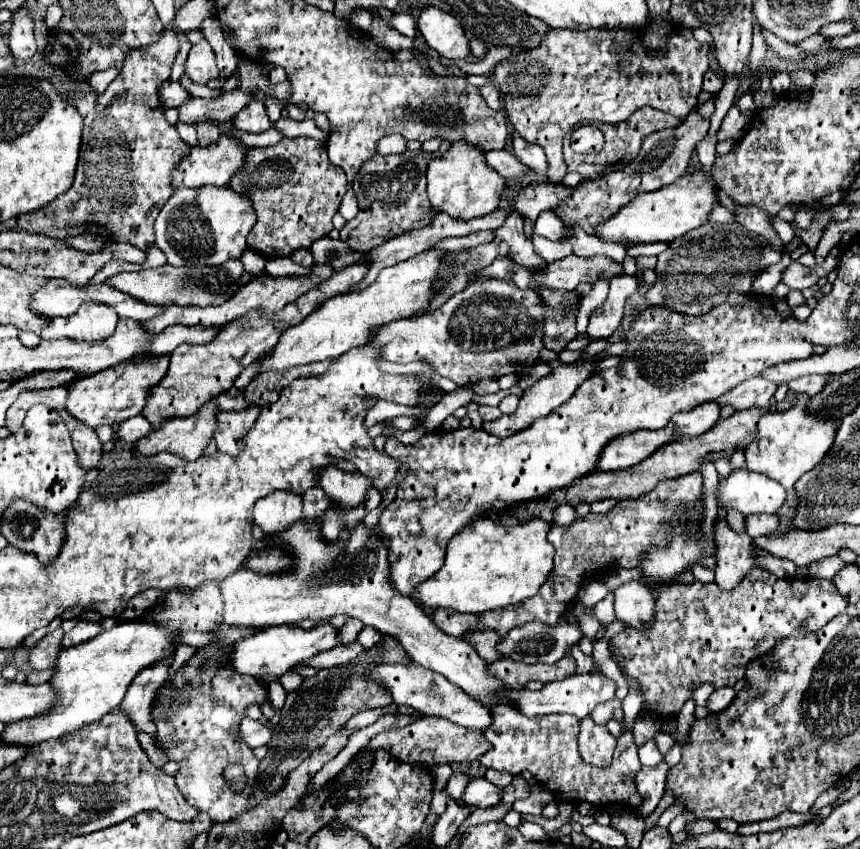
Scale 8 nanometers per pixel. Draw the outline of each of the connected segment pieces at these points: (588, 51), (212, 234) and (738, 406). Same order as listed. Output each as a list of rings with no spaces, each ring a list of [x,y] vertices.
[[[676,26],[670,34],[668,54],[652,56],[646,52],[642,42],[642,32],[636,30],[550,30],[542,46],[534,50],[526,50],[508,58],[496,66],[498,88],[504,94],[504,110],[514,126],[514,130],[528,142],[534,142],[544,148],[546,158],[550,162],[550,182],[558,182],[566,174],[566,164],[562,158],[562,140],[570,128],[584,120],[600,120],[606,124],[626,120],[634,110],[650,104],[662,112],[670,112],[676,118],[686,118],[694,106],[698,106],[698,92],[704,74],[710,68],[710,46],[694,40],[692,30],[684,26]]]
[[[202,186],[200,190],[176,190],[170,196],[170,202],[166,202],[154,222],[156,232],[156,246],[166,254],[168,264],[172,266],[218,266],[226,260],[240,258],[246,250],[246,236],[252,230],[256,222],[254,208],[250,206],[250,200],[242,194],[234,194],[230,188],[214,188],[214,186]]]
[[[756,376],[756,378],[750,378],[742,384],[738,384],[736,388],[728,390],[726,394],[718,396],[716,404],[722,406],[722,408],[732,406],[738,412],[752,408],[752,406],[770,408],[770,398],[774,396],[774,392],[776,392],[776,384],[766,382],[764,378]]]

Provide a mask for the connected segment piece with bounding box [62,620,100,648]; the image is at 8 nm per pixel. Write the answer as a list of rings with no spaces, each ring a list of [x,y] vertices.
[[[78,620],[74,624],[74,628],[70,632],[64,634],[62,644],[68,646],[76,646],[78,642],[84,642],[86,638],[94,638],[94,634],[100,634],[100,626],[96,620]]]

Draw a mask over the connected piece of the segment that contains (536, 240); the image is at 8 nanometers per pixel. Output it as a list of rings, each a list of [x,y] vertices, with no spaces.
[[[535,233],[532,238],[535,252],[546,262],[552,262],[573,254],[572,242],[570,243],[568,238],[563,238],[560,241],[562,242],[553,242]]]

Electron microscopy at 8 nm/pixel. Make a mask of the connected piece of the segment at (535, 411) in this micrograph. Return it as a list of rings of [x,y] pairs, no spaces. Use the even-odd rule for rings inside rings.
[[[592,340],[592,342],[588,342],[588,346],[584,348],[584,354],[582,354],[574,364],[560,364],[560,366],[554,368],[550,374],[542,376],[532,388],[528,388],[528,390],[522,394],[520,404],[518,404],[518,408],[516,408],[514,414],[510,414],[510,416],[500,416],[498,420],[484,422],[482,428],[484,428],[488,434],[494,434],[494,436],[498,436],[498,438],[508,438],[508,436],[516,434],[518,430],[530,428],[534,420],[546,418],[546,416],[548,416],[550,412],[554,412],[558,406],[562,406],[564,402],[568,402],[568,400],[574,396],[574,392],[576,392],[578,386],[580,386],[586,378],[590,378],[592,374],[598,372],[598,364],[600,364],[598,354],[606,352],[608,346],[610,346],[608,340]]]

